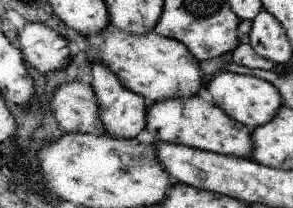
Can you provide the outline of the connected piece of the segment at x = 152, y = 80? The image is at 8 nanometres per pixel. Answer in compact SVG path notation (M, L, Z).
M110 28L103 33L104 42L94 47L92 62L106 64L128 90L148 102L192 98L205 85L207 79L200 70L200 61L179 40L160 36L156 31L140 35L124 31L116 34Z

